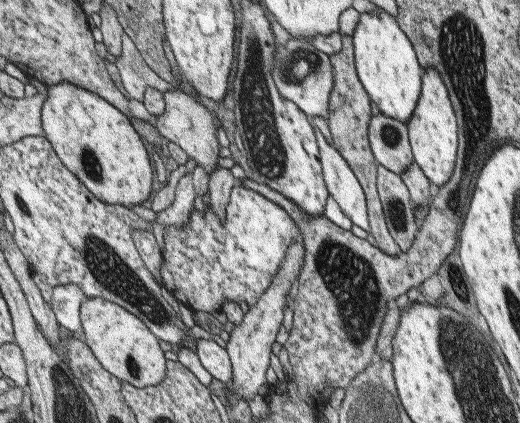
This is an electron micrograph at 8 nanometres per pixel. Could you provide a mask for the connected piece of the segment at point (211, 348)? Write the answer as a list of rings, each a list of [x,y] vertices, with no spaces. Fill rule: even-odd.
[[[198,339],[197,354],[200,356],[204,368],[215,379],[229,385],[232,378],[232,366],[226,348],[222,348],[213,340]]]

